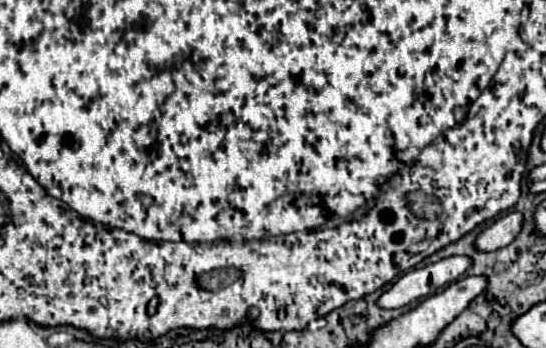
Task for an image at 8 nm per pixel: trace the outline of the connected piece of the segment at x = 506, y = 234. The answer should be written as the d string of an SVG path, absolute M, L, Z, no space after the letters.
M508 212L500 216L496 222L492 222L486 230L482 230L474 240L474 246L478 252L494 252L498 248L504 248L516 238L520 226L522 226L522 214Z

